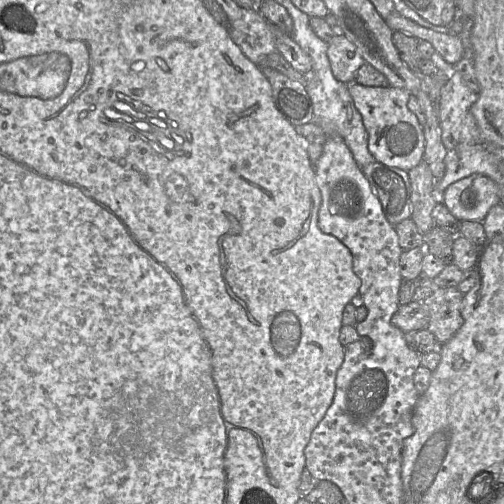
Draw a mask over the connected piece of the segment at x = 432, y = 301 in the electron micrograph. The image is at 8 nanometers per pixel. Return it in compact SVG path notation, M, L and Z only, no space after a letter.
M457 287L435 288L422 303L429 311L427 329L431 331L440 345L449 341L464 323L461 305L464 298Z

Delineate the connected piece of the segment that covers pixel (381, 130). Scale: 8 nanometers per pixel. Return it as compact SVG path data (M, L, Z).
M356 82L349 84L349 93L362 116L368 133L368 150L376 161L405 171L423 161L425 150L424 127L408 108L411 93L406 89L364 86Z

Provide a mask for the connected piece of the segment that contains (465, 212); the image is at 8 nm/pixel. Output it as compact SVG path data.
M471 174L449 185L443 194L437 194L439 200L460 221L481 221L491 207L499 203L498 185L489 177L482 174Z

